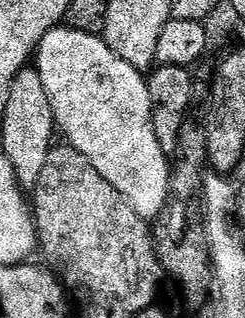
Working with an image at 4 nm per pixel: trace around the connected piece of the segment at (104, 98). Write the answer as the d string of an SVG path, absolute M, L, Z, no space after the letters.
M56 27L45 34L35 51L33 68L39 73L41 87L45 89L62 140L81 151L81 155L93 163L95 170L130 203L139 217L158 217L167 205L171 166L168 154L164 153L161 143L157 143L153 131L147 77L113 52L102 36L66 27Z

